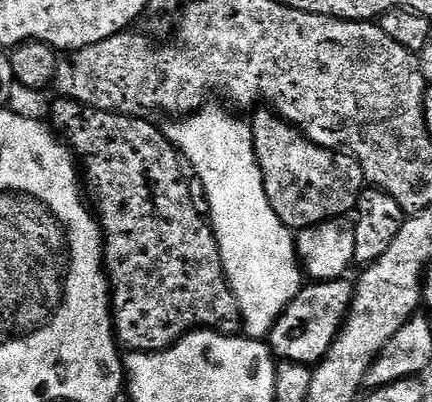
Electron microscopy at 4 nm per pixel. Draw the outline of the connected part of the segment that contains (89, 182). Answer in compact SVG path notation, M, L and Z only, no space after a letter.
M64 97L56 101L52 130L63 137L74 156L83 160L83 183L101 224L113 334L118 344L129 353L166 351L184 335L198 329L216 329L221 335L238 334L243 327L241 306L225 275L217 238L206 216L202 212L200 215L193 204L193 191L185 180L187 167L183 156L165 136L164 130L148 123L145 117L96 111Z

